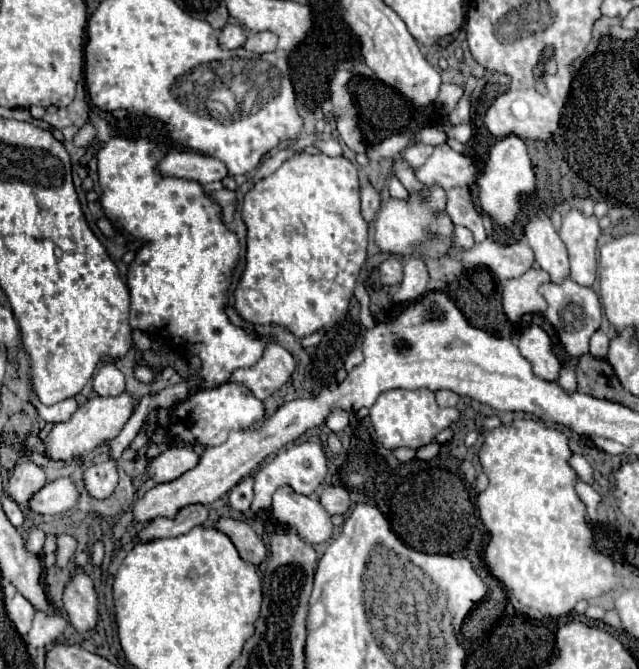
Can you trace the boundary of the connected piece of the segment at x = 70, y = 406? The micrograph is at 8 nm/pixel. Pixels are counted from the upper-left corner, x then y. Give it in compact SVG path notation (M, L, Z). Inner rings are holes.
M30 390L30 402L36 406L40 418L44 418L46 422L52 422L52 424L68 420L68 418L76 412L76 408L78 408L76 398L62 400L62 402L58 402L58 404L54 404L54 406L46 406L46 404L42 404L42 402L38 400L38 396L36 396L34 390Z

